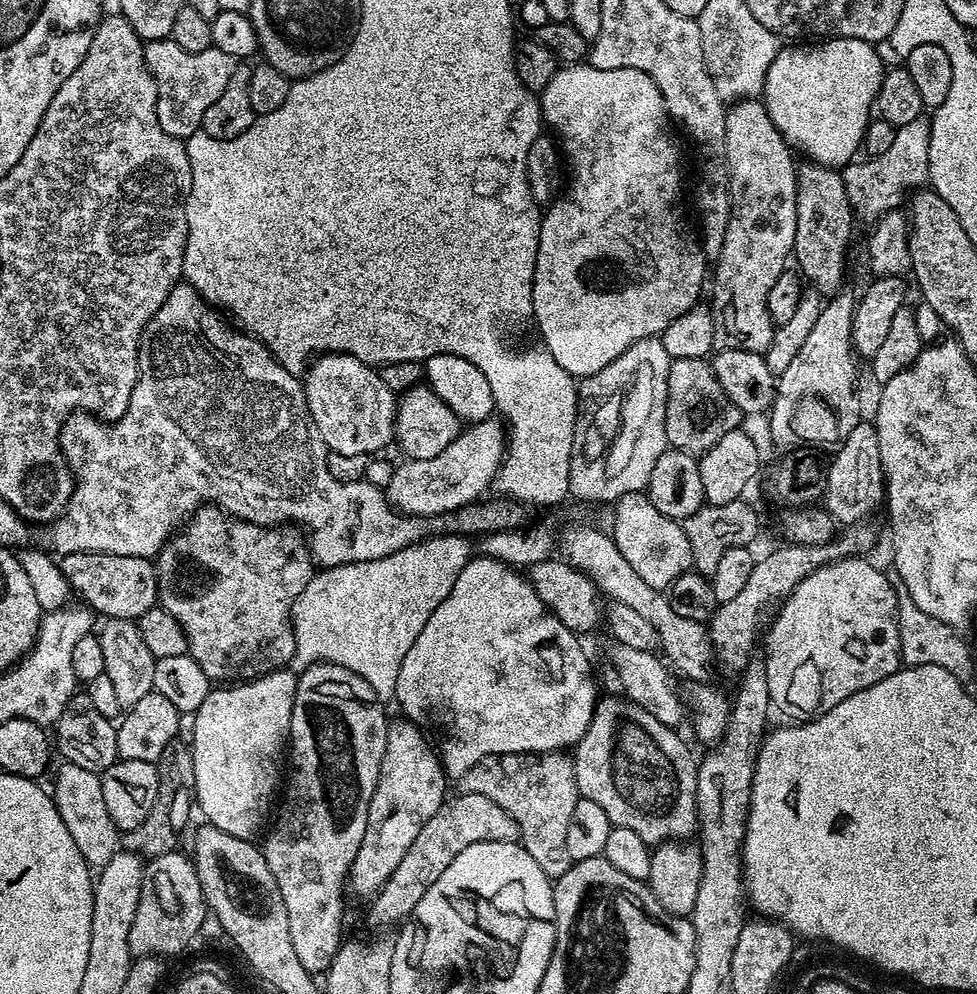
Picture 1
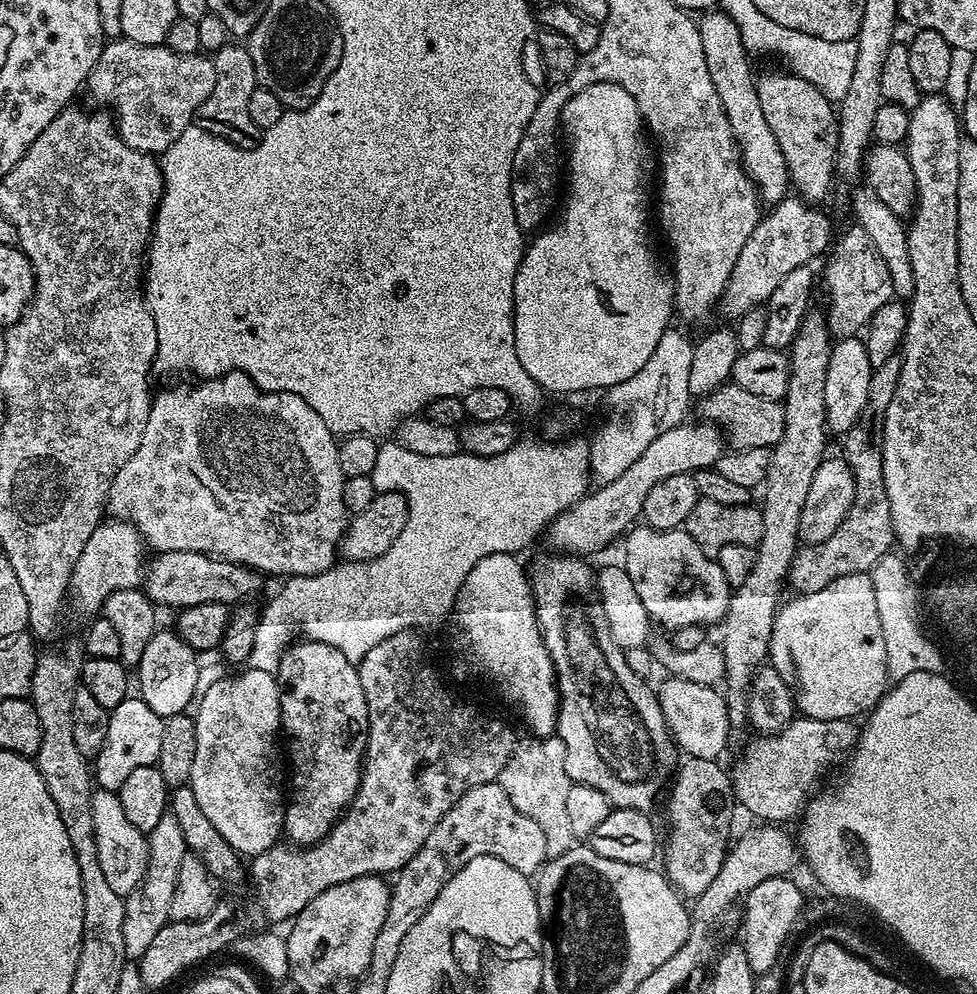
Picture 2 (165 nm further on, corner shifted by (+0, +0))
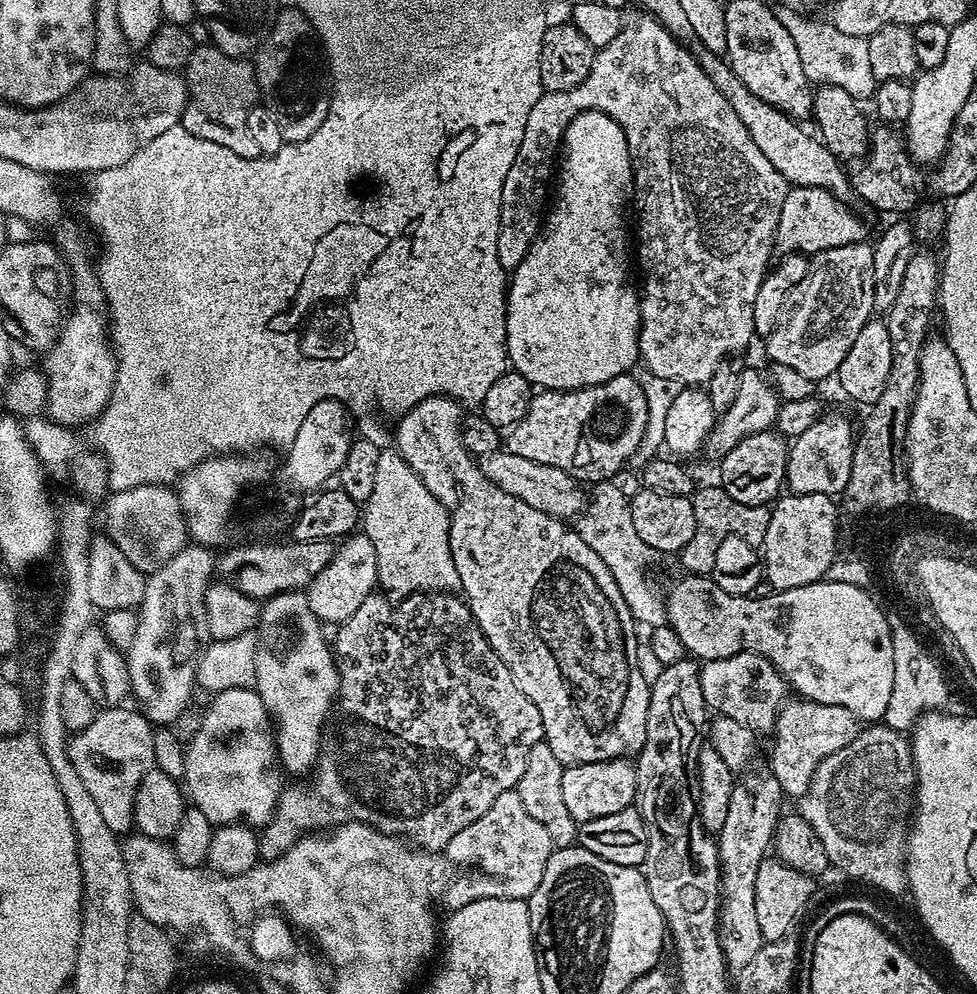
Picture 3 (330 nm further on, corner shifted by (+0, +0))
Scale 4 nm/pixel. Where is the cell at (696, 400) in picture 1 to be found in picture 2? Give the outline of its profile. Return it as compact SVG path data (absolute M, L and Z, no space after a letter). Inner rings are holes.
M733 382L721 384L708 395L699 397L698 404L700 404L699 419L723 430L726 433L727 447L732 450L771 449L782 438L782 430L786 430L786 414L781 401L760 398Z

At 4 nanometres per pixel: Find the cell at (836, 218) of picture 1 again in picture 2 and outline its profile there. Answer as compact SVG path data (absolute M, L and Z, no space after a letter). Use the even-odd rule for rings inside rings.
M783 71L768 72L757 79L758 103L762 106L762 115L770 125L774 138L778 138L782 158L786 158L791 187L803 199L820 202L816 200L827 198L836 176L838 112L833 101L826 99L813 84L791 71Z

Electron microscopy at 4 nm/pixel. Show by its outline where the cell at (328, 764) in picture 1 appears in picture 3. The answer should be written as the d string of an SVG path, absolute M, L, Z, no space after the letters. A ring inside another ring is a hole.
M303 591L282 592L278 596L273 596L261 607L260 624L268 629L265 630L264 636L262 632L256 645L254 690L268 708L269 717L274 718L274 739L283 767L287 771L289 768L292 772L300 772L308 767L311 769L322 751L324 723L332 712L332 704L334 712L334 705L338 700L340 671L336 668L336 657L329 641L328 644L324 641L325 629L321 621L316 619L316 615L308 609Z

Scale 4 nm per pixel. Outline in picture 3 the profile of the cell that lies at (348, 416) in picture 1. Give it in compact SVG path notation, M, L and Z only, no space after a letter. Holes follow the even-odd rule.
M501 450L479 457L478 460L482 474L490 478L506 494L514 494L526 506L534 506L534 510L542 510L548 516L557 518L576 518L583 512L586 505L586 492L580 488L581 481L576 480L558 466L546 466L542 462L534 462L530 458L522 458L518 454Z

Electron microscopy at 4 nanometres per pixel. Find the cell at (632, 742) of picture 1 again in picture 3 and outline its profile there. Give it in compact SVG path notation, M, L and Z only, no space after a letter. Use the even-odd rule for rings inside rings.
M431 396L418 402L418 406L414 406L409 412L405 412L403 416L399 417L397 424L400 425L396 428L394 448L416 471L426 488L436 498L442 502L452 500L448 537L452 543L452 557L458 570L460 588L466 597L468 609L472 611L472 616L478 622L482 634L490 642L492 649L498 654L498 658L502 658L502 662L510 670L518 690L522 690L522 694L526 694L526 698L530 698L530 702L534 702L534 706L538 706L538 714L542 714L542 726L544 727L543 743L548 744L550 750L554 750L560 764L571 766L635 757L646 742L646 714L650 702L650 683L642 678L641 671L636 665L638 624L632 619L626 599L622 598L622 592L614 582L614 576L610 574L605 562L598 558L598 554L582 540L575 530L569 525L568 528L564 525L567 523L563 519L548 516L542 510L534 510L534 506L526 506L526 502L514 498L514 494L506 494L506 490L502 490L497 484L490 482L490 478L486 478L486 474L482 474L479 463L460 441L460 421L462 419L460 408L462 409L461 401L453 400L451 396Z

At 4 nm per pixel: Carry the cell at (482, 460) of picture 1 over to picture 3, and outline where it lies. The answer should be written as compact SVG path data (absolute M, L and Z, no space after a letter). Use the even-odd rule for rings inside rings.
M349 534L339 541L330 562L306 589L308 609L325 625L339 625L348 620L362 606L366 597L377 587L377 561L375 542L365 534ZM373 587L373 588L372 588ZM328 623L328 624L327 624Z

